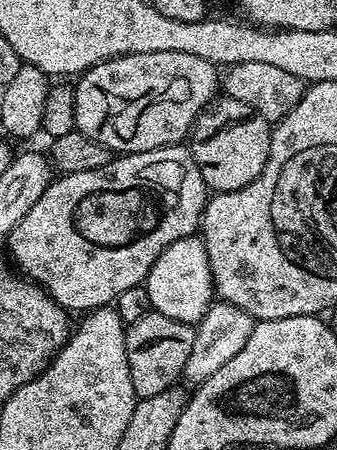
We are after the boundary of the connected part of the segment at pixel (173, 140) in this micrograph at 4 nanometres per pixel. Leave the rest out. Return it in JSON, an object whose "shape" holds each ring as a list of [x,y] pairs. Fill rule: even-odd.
{"shape":[[[183,50],[121,54],[119,58],[98,62],[82,71],[74,86],[77,133],[119,155],[177,146],[193,130],[198,115],[215,101],[220,90],[218,68],[215,63]]]}

